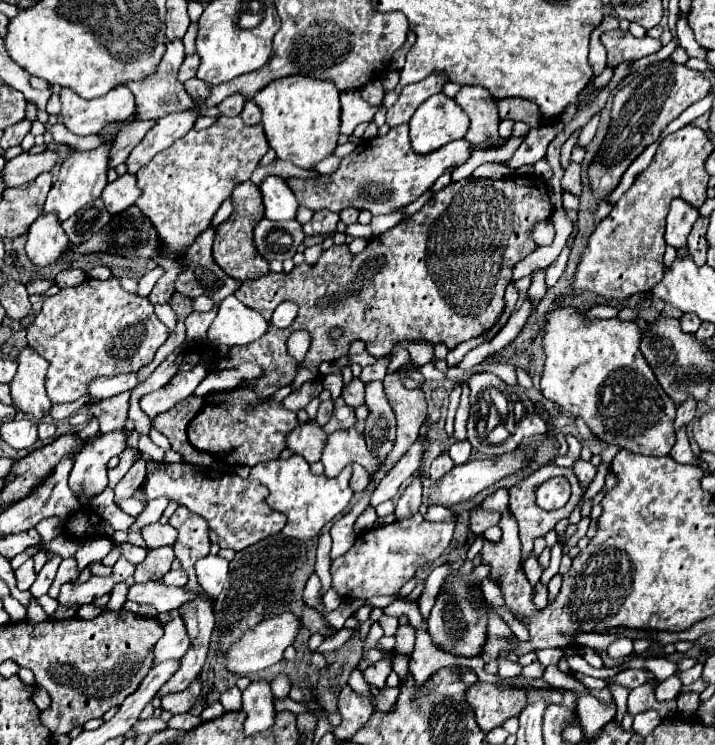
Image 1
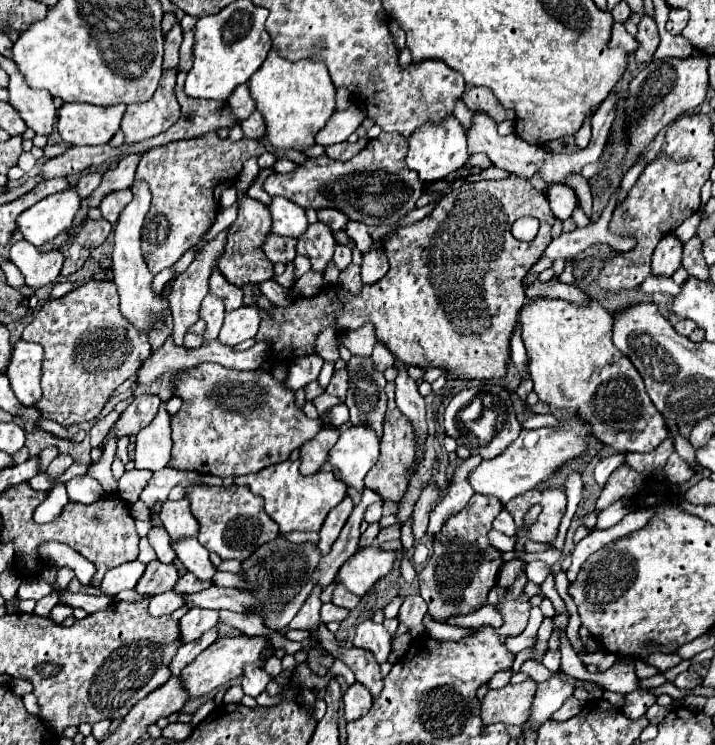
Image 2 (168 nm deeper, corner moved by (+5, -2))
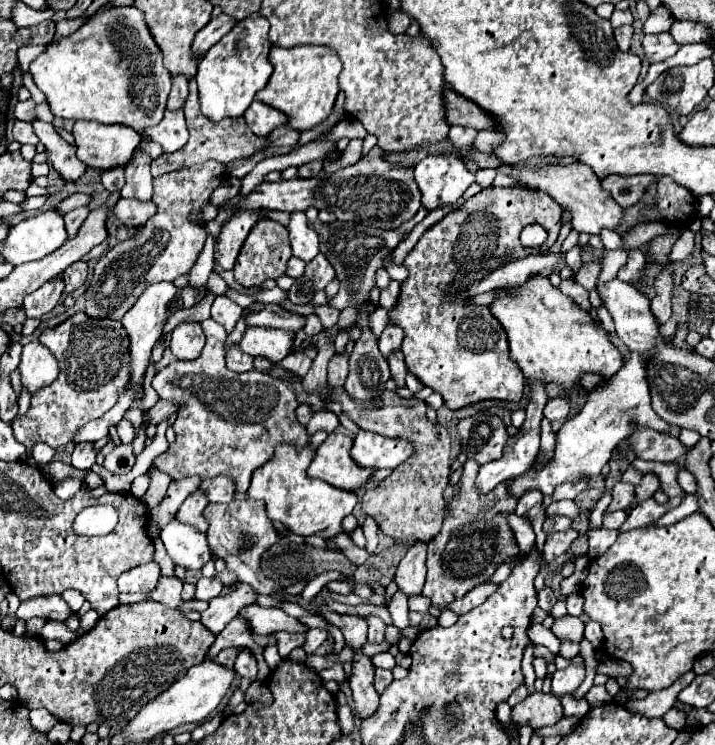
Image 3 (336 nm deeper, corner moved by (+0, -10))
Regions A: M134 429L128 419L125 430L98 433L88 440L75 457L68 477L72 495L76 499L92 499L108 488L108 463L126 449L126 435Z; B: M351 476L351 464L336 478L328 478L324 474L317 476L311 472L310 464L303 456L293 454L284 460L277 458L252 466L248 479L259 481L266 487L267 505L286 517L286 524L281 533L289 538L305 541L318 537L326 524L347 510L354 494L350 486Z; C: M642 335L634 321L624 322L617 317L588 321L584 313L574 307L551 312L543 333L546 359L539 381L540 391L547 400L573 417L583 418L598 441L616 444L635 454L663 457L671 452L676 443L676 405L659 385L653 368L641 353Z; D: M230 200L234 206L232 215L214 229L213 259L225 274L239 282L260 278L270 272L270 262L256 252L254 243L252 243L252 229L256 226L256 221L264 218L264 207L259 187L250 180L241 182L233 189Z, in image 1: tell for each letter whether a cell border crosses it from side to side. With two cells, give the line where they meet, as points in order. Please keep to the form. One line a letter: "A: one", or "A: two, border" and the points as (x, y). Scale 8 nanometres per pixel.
A: one
B: one
C: one
D: one

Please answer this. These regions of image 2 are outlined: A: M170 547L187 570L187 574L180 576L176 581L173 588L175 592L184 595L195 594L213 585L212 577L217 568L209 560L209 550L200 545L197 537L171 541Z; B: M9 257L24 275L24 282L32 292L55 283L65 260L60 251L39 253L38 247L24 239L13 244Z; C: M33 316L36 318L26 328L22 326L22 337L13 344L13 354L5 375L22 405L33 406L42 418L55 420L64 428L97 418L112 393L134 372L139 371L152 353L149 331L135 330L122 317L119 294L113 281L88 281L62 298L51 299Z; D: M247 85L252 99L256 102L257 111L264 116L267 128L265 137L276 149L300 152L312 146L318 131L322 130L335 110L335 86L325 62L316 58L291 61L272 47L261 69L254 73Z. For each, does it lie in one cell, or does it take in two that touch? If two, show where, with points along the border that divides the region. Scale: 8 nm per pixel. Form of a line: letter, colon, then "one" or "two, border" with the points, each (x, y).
A: two, border (187, 572), (190, 571), (201, 579), (212, 580)
B: one
C: two, border (21, 339), (38, 343), (44, 352), (40, 374), (41, 395), (33, 406)
D: one

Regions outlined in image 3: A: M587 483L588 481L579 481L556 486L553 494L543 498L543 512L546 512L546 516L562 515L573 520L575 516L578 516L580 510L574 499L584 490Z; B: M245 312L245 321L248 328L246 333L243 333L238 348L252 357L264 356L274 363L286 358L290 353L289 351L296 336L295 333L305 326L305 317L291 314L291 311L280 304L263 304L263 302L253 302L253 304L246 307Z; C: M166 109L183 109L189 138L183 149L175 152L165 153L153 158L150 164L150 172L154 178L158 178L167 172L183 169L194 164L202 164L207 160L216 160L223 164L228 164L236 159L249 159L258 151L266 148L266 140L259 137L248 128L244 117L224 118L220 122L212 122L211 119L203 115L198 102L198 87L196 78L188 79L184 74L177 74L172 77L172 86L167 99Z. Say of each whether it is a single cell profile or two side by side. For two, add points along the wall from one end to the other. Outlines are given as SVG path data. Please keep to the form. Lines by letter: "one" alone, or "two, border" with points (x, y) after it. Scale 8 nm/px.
A: two, border (573, 500), (563, 498), (553, 501), (546, 509), (546, 512)
B: two, border (248, 326), (277, 327), (294, 333)
C: two, border (188, 79), (187, 95), (182, 108)

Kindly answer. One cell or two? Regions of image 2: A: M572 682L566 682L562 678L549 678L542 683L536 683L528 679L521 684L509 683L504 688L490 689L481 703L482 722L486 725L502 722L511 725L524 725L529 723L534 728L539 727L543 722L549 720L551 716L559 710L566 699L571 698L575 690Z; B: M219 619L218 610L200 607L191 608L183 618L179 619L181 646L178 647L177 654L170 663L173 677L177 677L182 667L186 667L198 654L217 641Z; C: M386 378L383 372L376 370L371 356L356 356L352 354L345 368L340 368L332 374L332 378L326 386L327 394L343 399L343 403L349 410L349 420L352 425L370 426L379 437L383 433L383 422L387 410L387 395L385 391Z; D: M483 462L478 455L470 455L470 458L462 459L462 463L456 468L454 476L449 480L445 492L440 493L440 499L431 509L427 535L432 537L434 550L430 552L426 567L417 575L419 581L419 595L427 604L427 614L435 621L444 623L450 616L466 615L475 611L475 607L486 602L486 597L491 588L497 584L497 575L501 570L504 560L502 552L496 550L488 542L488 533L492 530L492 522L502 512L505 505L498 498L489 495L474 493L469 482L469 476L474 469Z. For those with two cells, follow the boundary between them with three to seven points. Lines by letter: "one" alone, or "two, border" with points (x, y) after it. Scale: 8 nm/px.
A: two, border (537, 683), (532, 703), (527, 722)
B: two, border (217, 625), (210, 627), (198, 637), (181, 645)
C: two, border (345, 367), (348, 384), (344, 399)
D: two, border (474, 493), (464, 507), (452, 515), (432, 537)

